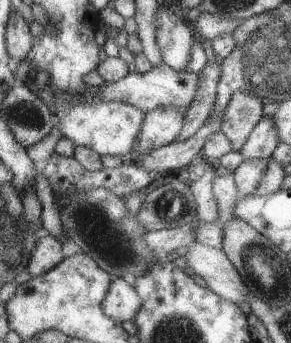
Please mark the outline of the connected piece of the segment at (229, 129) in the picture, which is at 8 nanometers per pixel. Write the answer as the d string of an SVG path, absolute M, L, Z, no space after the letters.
M237 90L231 95L221 114L220 132L231 143L231 151L239 151L255 124L265 115L267 108L262 107L256 95Z

